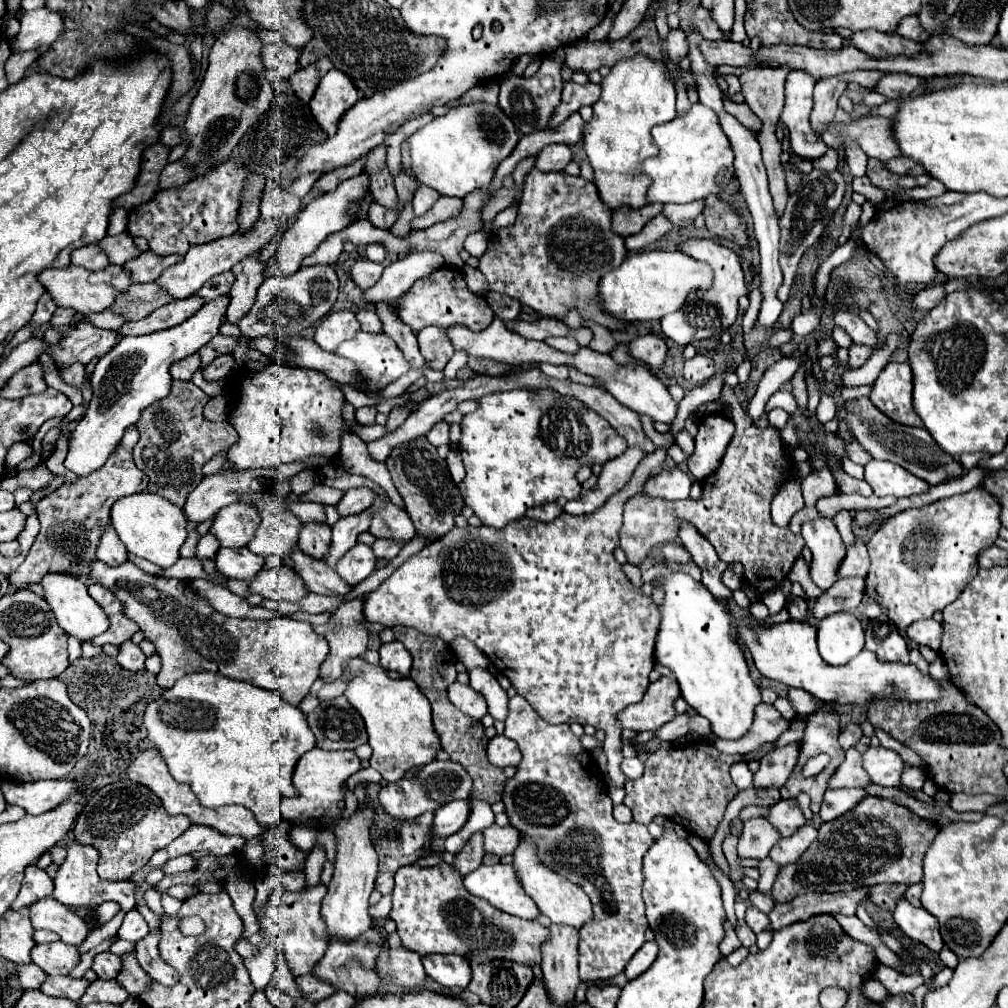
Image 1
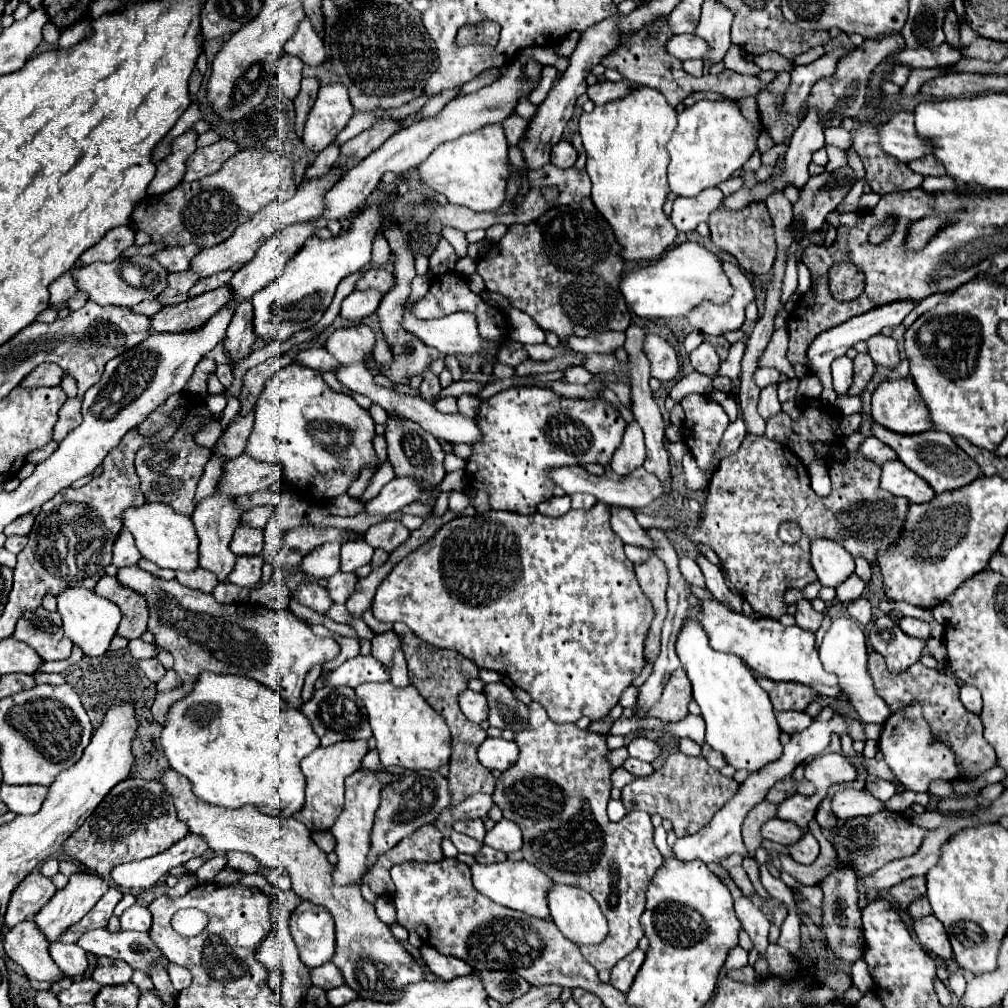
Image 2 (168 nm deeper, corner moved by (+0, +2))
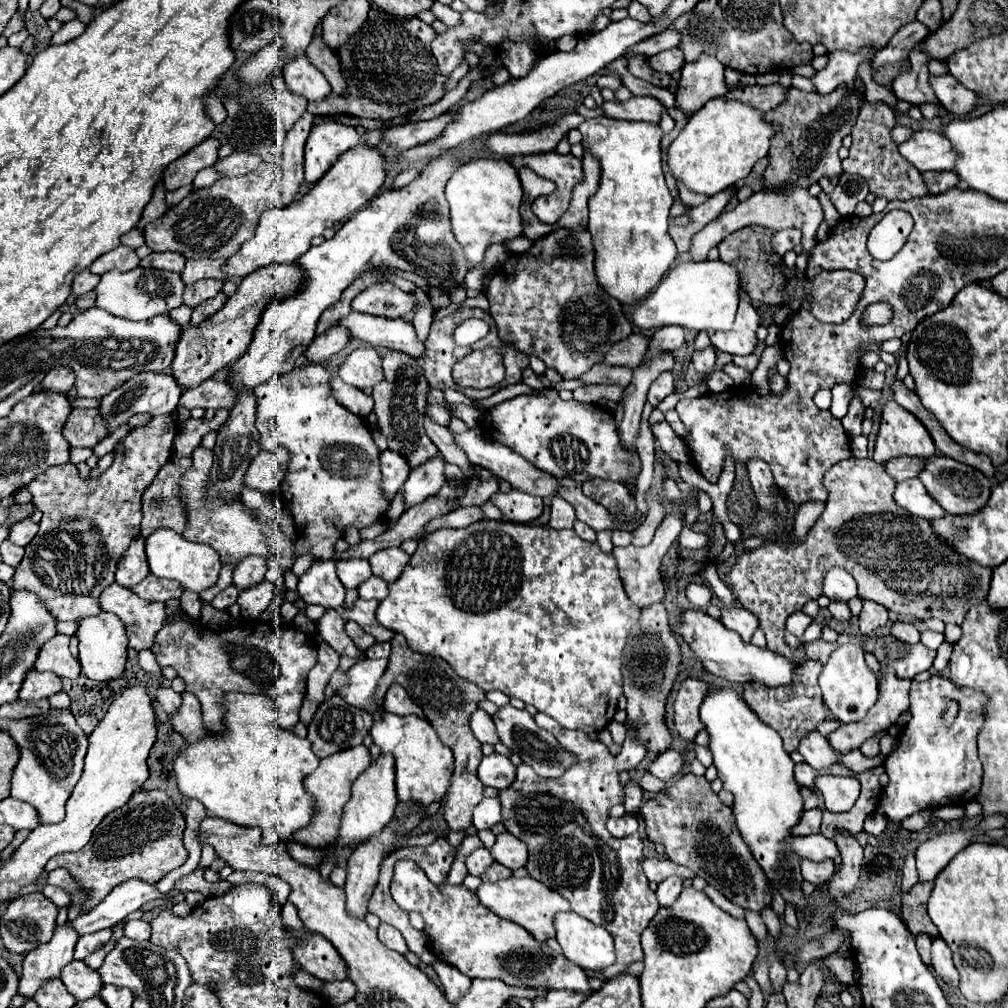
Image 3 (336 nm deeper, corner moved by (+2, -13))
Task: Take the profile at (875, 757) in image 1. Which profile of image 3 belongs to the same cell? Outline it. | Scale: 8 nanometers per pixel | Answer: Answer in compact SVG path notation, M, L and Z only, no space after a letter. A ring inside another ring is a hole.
M933 674L927 682L913 682L911 684L911 720L907 726L903 726L901 734L897 736L895 750L885 758L885 772L889 776L889 784L883 792L883 804L885 814L889 820L903 820L905 816L911 816L915 812L921 812L925 808L937 808L937 806L965 806L967 802L975 800L981 788L983 768L977 756L977 732L983 724L983 706L985 696L981 692L973 692L969 688L957 688L953 682ZM953 698L959 704L959 714L953 724L943 724L943 708L945 700Z

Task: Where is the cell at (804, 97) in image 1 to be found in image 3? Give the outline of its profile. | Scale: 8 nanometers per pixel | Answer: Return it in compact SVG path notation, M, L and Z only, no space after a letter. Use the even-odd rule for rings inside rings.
M845 50L831 52L827 66L815 72L815 76L811 78L817 94L831 94L837 86L853 82L853 78L857 76L857 66L863 60L871 60L871 56L873 54L869 50L863 50L857 54L845 52Z

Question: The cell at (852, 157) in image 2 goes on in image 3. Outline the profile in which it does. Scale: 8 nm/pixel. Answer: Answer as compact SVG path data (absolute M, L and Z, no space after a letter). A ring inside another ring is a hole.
M855 84L849 88L835 88L827 96L815 92L801 92L797 88L787 90L787 98L775 110L765 114L767 122L775 122L779 130L775 132L769 148L769 166L763 174L765 188L775 188L787 182L797 182L803 188L809 188L819 178L837 178L843 174L841 158L837 150L841 148L843 136L851 134L851 128L857 120L859 108L863 104L863 94Z

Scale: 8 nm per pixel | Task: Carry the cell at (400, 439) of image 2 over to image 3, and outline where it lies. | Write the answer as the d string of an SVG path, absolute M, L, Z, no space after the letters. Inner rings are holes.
M387 350L387 354L381 358L383 362L383 380L373 386L373 400L375 400L375 414L381 434L387 438L389 450L399 452L411 468L417 468L425 464L427 460L439 456L439 450L435 444L431 444L429 436L423 430L423 414L427 406L427 378L423 376L423 370L419 368L419 362L403 352Z

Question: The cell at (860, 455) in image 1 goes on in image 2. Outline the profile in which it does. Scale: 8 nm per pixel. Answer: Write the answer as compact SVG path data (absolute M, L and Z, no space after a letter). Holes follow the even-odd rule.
M867 437L863 441L863 445L859 447L859 451L869 455L877 465L883 465L885 461L895 461L897 459L897 453L889 445L885 445L883 441L879 441L877 437Z

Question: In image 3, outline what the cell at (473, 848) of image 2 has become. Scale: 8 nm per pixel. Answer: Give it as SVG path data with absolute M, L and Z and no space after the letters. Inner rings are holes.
M478 848L465 858L465 866L467 866L469 874L481 876L493 861L493 857L486 848Z

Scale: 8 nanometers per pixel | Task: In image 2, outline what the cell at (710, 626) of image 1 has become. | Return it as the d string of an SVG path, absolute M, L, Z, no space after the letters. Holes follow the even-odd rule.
M687 621L685 627L681 629L679 639L677 639L677 655L679 655L681 663L683 663L683 669L687 671L687 677L691 679L693 699L699 703L703 719L707 723L707 739L705 739L705 743L711 749L723 753L725 761L731 767L747 769L749 773L757 773L757 769L761 771L763 765L777 761L781 757L781 753L783 753L783 745L779 741L781 729L779 729L779 723L775 719L773 705L771 705L767 693L757 685L751 669L735 655L725 655L725 653L713 651L709 647L709 639L707 639L707 635L705 635L705 631L703 631L699 621Z

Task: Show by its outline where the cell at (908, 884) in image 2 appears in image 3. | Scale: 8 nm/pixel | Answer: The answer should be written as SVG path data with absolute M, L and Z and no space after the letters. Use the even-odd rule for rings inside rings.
M917 882L909 892L901 896L901 914L903 922L913 934L927 932L931 938L939 936L937 928L931 924L931 918L927 916L927 900L931 894L933 882Z

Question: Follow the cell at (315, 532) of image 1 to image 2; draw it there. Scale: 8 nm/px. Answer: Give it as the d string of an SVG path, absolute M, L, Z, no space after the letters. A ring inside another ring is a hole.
M329 543L329 545L321 545L317 547L313 553L309 553L303 563L301 563L301 571L305 575L311 575L315 579L327 579L333 573L339 571L339 547L337 543Z

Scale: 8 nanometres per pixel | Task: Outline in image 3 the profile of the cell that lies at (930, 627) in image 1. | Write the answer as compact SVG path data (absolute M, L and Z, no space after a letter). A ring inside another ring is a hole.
M895 622L891 626L891 634L905 644L917 644L919 642L919 630L915 624L909 624L909 622Z

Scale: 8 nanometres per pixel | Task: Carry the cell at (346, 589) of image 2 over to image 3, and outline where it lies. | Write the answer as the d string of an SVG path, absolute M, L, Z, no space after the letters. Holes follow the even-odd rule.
M357 598L357 602L353 604L353 608L341 608L341 618L347 622L347 620L353 620L357 622L367 634L371 634L377 642L389 642L395 634L387 628L383 628L377 620L375 620L375 610L377 610L377 600L363 600L363 598Z

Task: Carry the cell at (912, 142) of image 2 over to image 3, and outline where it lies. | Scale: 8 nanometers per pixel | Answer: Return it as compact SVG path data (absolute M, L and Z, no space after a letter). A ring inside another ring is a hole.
M917 130L907 142L899 144L899 152L919 172L953 170L955 166L955 152L951 148L951 142L939 132Z

